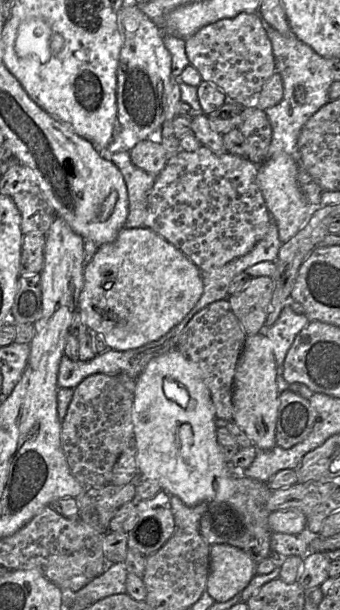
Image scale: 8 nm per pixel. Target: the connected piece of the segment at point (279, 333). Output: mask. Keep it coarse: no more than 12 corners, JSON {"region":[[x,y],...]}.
{"region":[[287,303],[277,321],[262,332],[272,343],[277,367],[297,334],[309,324]]}

